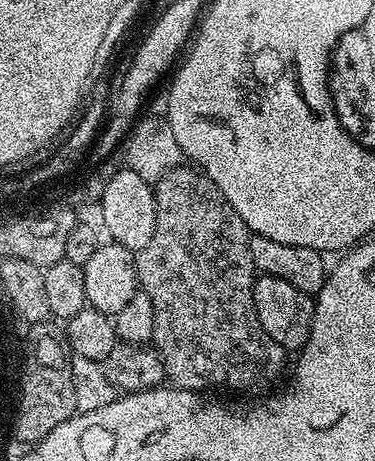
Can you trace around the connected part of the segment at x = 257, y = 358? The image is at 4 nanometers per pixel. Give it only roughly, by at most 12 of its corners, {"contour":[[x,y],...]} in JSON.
{"contour":[[192,165],[154,184],[136,255],[171,386],[252,391],[250,232]]}

